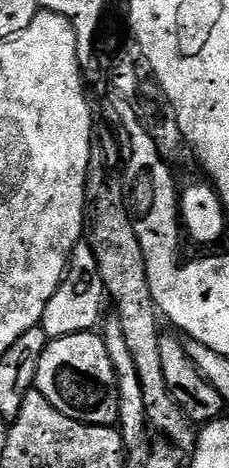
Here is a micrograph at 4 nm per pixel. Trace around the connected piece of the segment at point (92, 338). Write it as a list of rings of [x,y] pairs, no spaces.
[[[87,330],[74,336],[51,339],[38,360],[34,388],[42,392],[42,396],[46,396],[62,416],[70,416],[70,420],[110,427],[115,427],[120,421],[116,373],[99,333]]]

